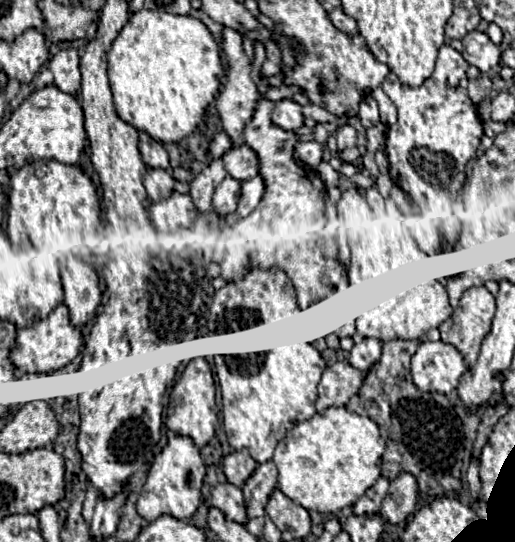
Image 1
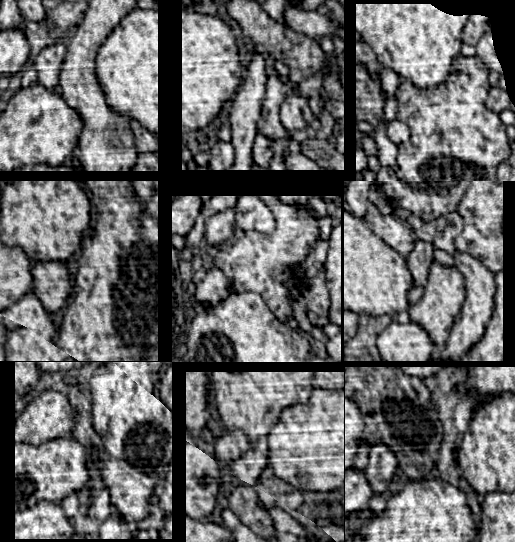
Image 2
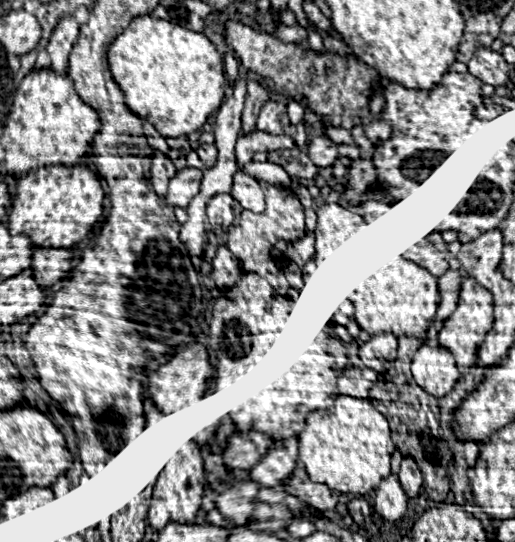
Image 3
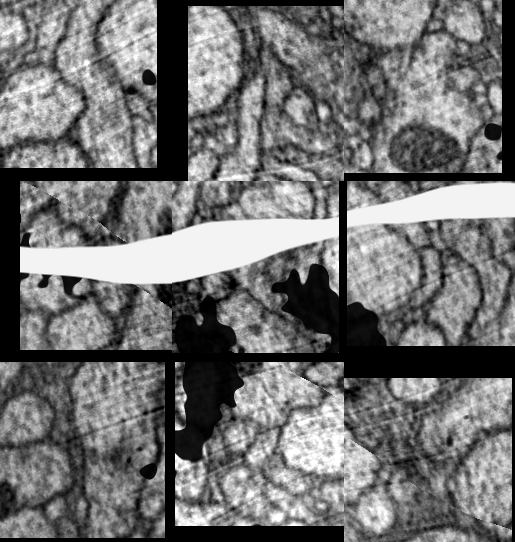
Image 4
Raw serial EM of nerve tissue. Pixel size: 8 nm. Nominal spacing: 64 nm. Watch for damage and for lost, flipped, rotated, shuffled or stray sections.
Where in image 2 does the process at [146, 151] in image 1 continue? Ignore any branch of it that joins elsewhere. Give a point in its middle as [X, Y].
[146, 143]

